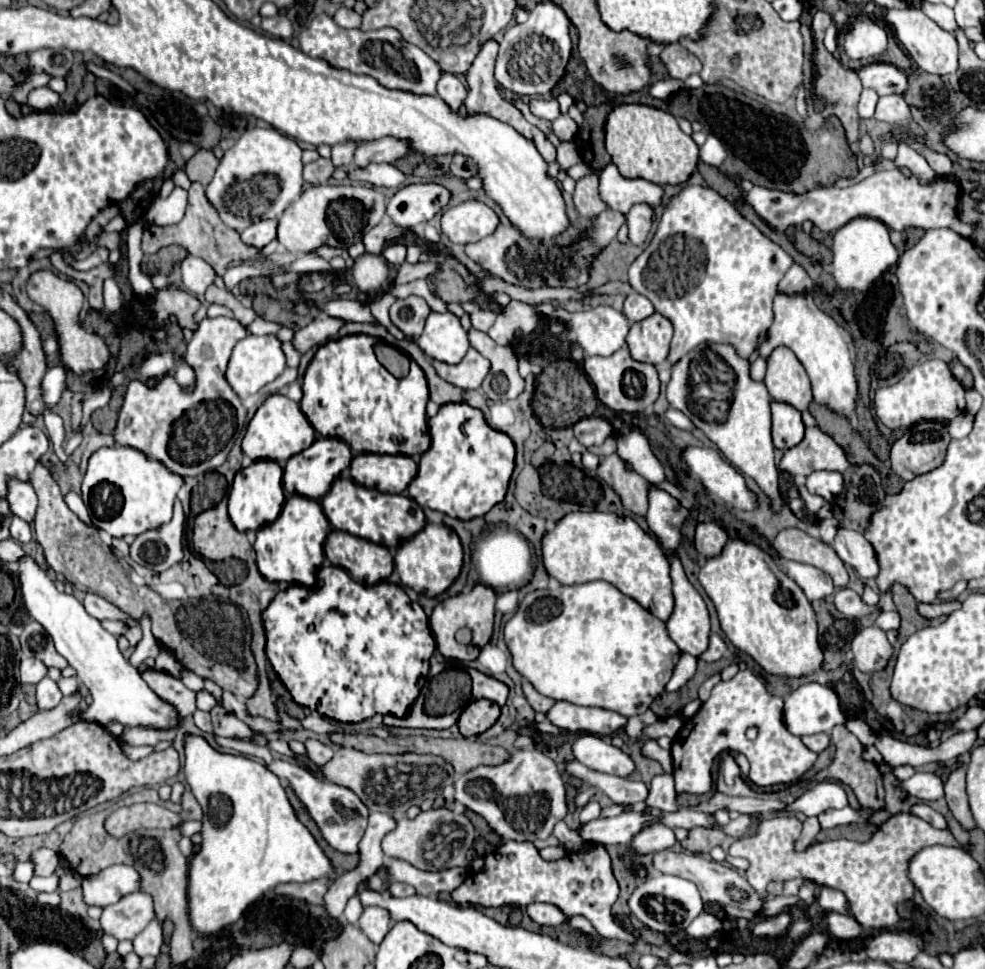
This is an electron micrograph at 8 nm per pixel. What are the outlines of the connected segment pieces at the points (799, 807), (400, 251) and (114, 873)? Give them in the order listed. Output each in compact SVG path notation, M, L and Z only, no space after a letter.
M820 781L814 787L810 787L808 791L804 791L796 801L792 801L790 805L786 805L784 809L778 809L774 813L782 815L786 813L794 813L794 811L802 811L804 815L820 815L826 809L842 809L846 807L846 793L838 783L832 781Z
M394 243L394 245L388 245L384 251L382 251L382 257L392 263L392 265L402 265L406 261L406 245L402 243Z
M112 865L82 879L82 899L88 907L106 907L120 897L138 891L140 877L128 865Z

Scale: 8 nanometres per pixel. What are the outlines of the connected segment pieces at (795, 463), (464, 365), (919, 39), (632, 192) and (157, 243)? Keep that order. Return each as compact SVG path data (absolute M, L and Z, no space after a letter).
M808 427L804 439L796 447L784 451L778 467L790 475L806 477L820 469L844 473L850 463L844 449L830 435L826 435L820 427Z
M474 347L468 349L468 355L452 365L452 373L448 369L440 371L442 377L452 377L452 385L458 385L460 389L478 389L484 377L490 371L490 361L482 357Z
M908 7L908 9L888 9L886 21L892 25L896 39L904 45L908 55L916 61L916 65L928 73L946 75L954 73L958 69L958 43L952 33L936 25L932 19L924 15L920 7Z
M608 163L604 169L600 169L598 179L600 179L602 201L620 213L628 213L634 203L648 203L656 207L662 201L664 191L660 185L640 177L626 179L618 173L614 163Z
M200 183L190 185L188 207L186 207L186 213L180 223L166 225L166 227L158 227L158 225L150 223L144 227L144 235L142 235L142 251L144 253L156 253L158 249L172 245L172 243L182 245L190 255L202 257L216 271L224 271L230 261L250 259L250 257L258 255L254 247L242 245L242 239L238 237L238 233L234 229L226 229L226 225L222 225L222 221L218 221L218 213L214 213L214 209L210 209L210 203L206 201L206 195L204 195L204 187Z

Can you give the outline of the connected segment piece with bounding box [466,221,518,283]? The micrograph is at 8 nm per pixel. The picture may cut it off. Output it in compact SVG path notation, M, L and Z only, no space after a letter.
M500 221L496 231L478 243L466 245L466 255L474 259L480 267L488 269L492 275L502 277L504 281L518 283L518 277L508 269L506 253L516 243L516 229L508 221Z

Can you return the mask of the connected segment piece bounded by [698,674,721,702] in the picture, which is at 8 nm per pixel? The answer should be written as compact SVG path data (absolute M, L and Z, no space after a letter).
M720 674L708 678L698 691L698 697L702 702L705 702L711 694L712 688L721 681Z

